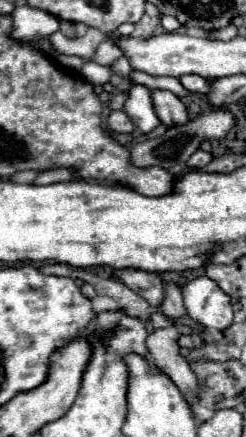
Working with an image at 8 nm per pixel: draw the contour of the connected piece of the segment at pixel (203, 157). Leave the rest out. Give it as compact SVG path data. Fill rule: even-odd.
M197 150L189 160L187 160L187 166L189 168L203 168L205 164L209 164L213 160L213 156L209 152L203 152L203 150Z

